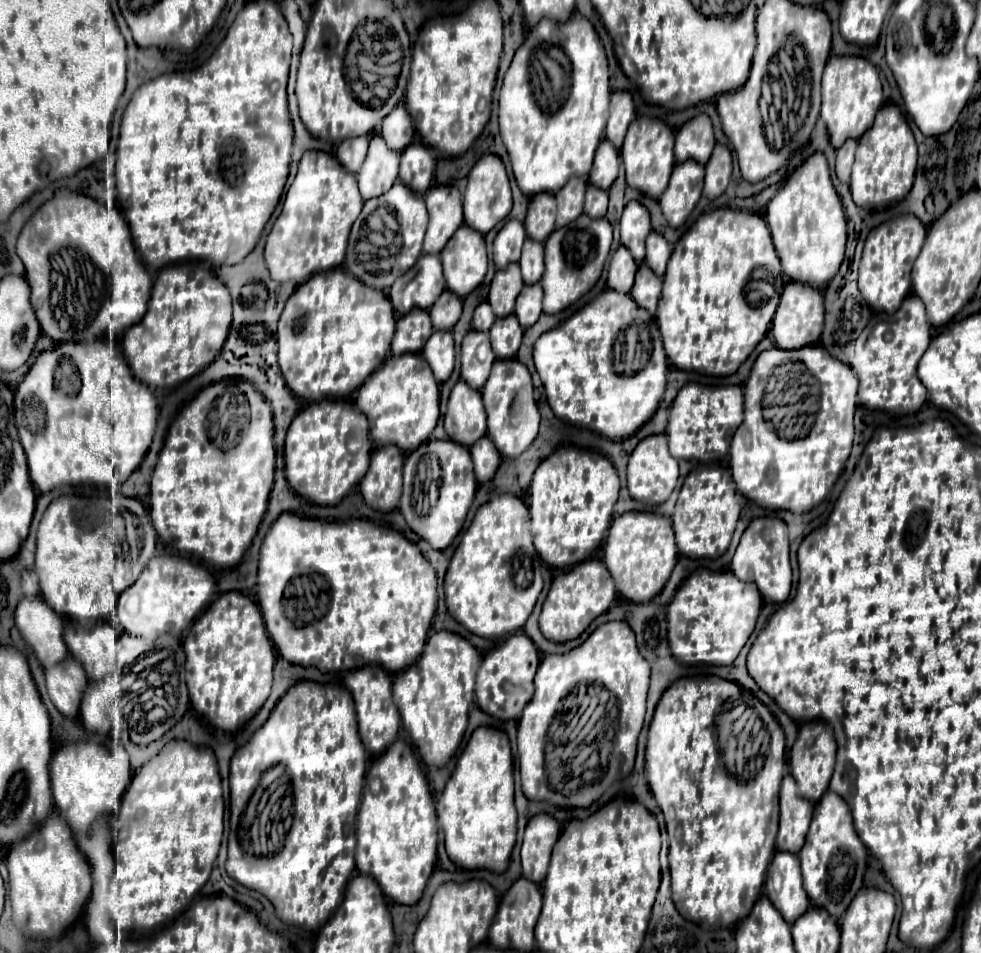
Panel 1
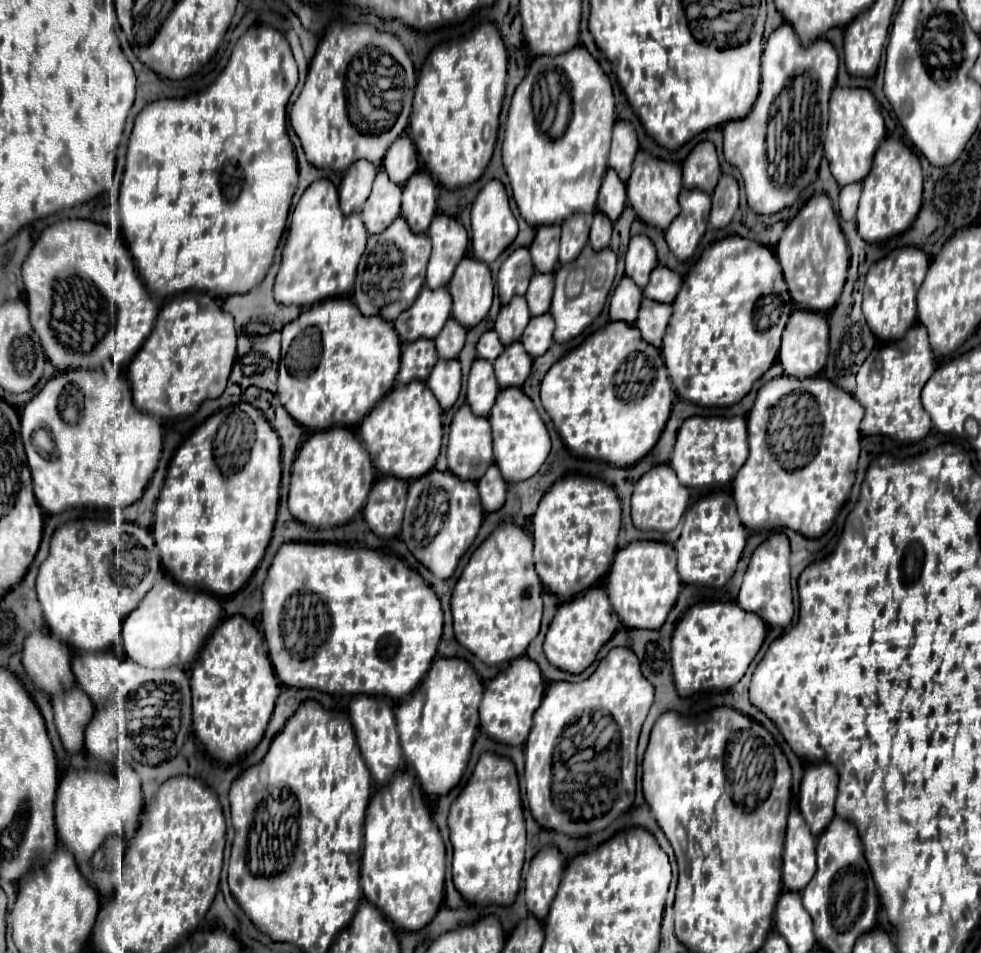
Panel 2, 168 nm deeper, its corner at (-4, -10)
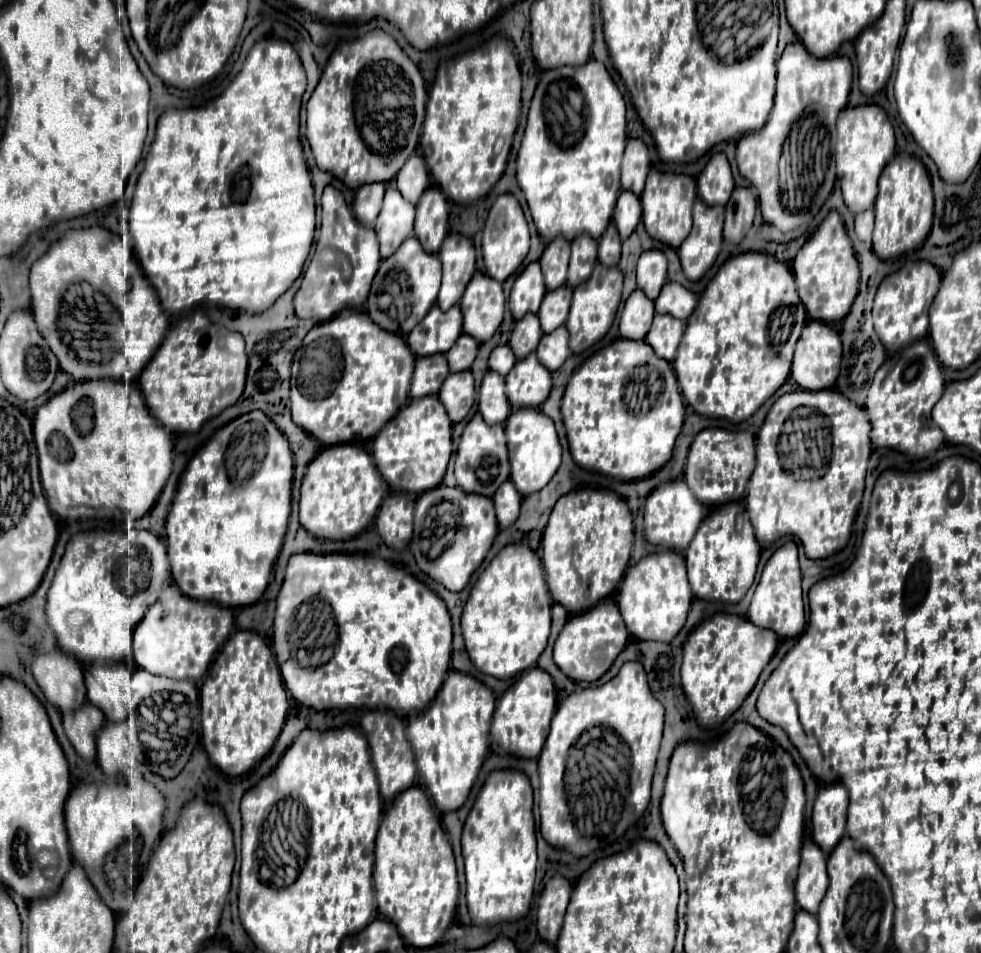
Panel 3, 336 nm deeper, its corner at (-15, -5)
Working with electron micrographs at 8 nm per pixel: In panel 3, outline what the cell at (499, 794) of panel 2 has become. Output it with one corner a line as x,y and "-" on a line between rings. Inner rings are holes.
493,771
463,827
467,907
473,925
517,921
529,913
537,867
533,789
521,771

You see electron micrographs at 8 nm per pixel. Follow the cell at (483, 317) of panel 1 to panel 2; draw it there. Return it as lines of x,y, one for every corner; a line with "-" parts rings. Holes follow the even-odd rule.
486,330
478,340
478,358
496,360
496,356
504,350
498,334
494,330

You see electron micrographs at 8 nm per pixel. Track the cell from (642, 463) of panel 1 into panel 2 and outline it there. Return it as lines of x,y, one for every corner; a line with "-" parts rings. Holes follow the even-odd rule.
656,464
650,472
642,474
642,478
634,484
632,494
632,520
634,526
640,530
660,530
668,532
672,530
688,506
688,488
680,486
680,480
676,474
672,474
672,468
668,464

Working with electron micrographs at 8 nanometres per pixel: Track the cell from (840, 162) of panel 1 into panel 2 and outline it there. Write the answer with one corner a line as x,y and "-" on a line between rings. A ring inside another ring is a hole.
852,182
848,186
842,186
840,190
840,216
844,220
854,220
856,208
860,198
860,182

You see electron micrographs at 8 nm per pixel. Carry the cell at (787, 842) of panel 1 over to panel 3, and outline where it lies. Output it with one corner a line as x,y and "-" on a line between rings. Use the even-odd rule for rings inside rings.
815,843
803,845
795,895
797,895
799,909
803,909
811,915
817,915
819,905
821,905
827,885
829,885
825,863
827,863
825,853

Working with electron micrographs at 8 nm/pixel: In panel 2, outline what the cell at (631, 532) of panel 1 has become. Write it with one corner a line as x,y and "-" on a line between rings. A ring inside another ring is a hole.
634,540
626,544
616,552
606,590
616,614
626,628
660,628
680,592
674,546
656,540

